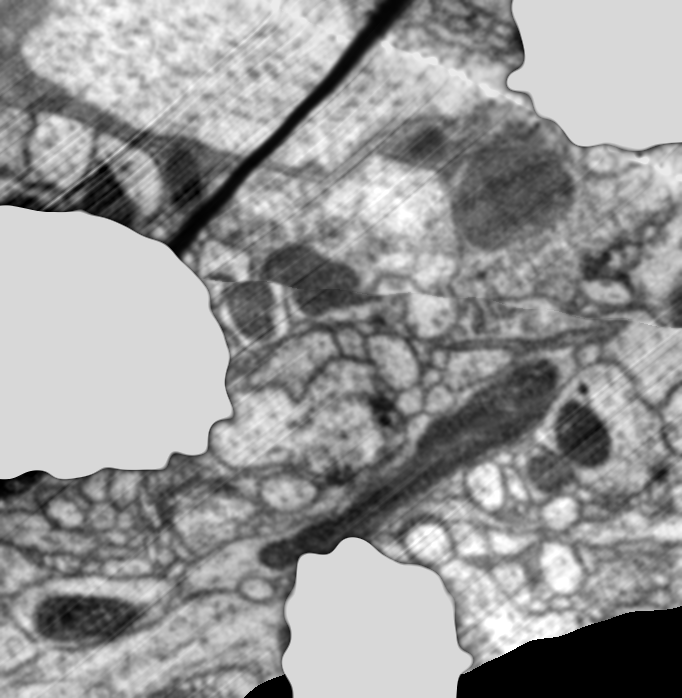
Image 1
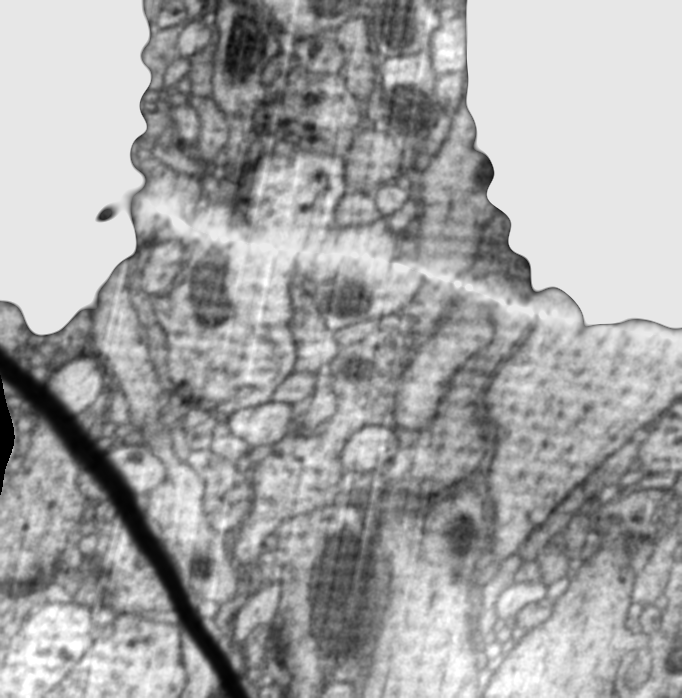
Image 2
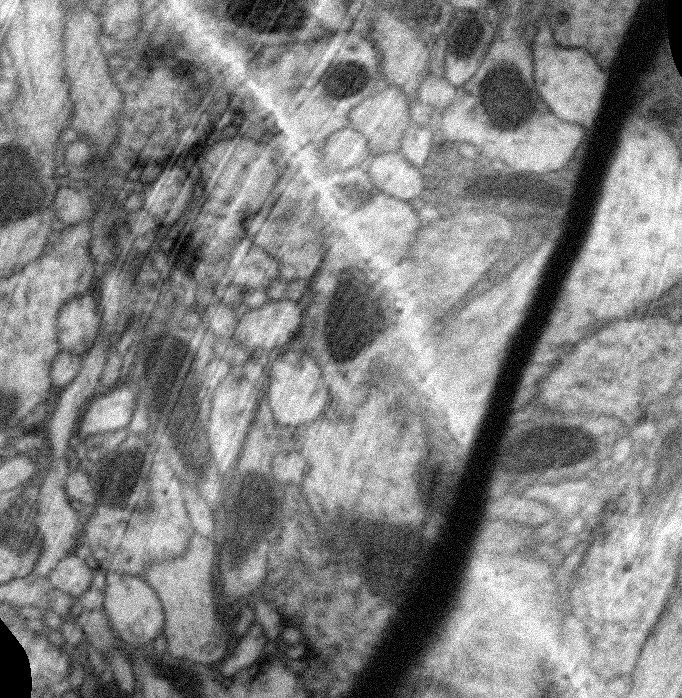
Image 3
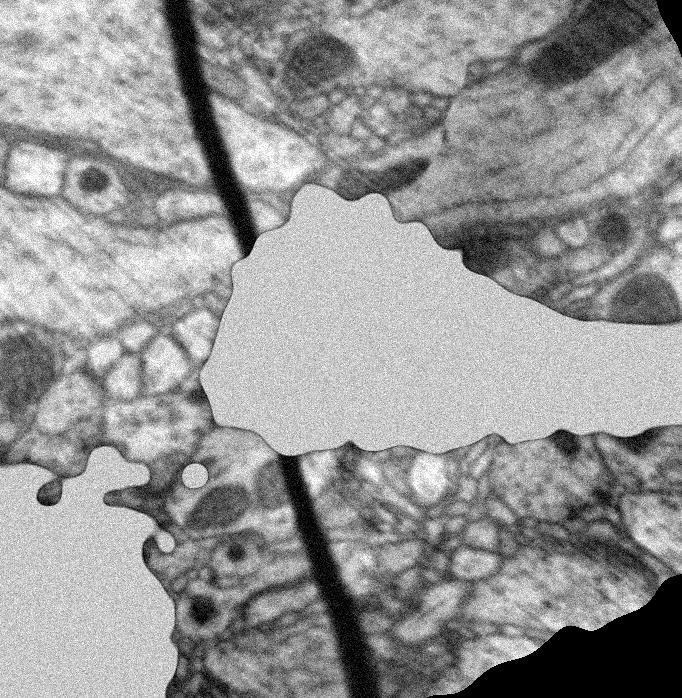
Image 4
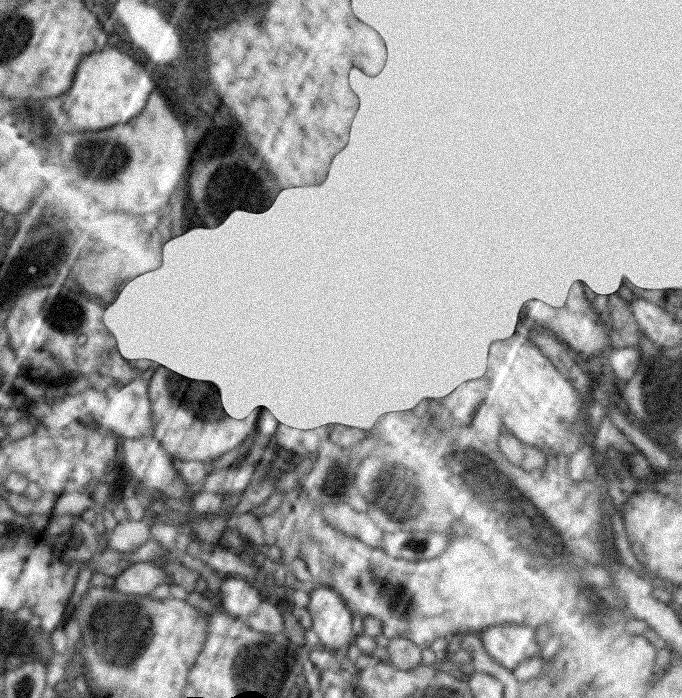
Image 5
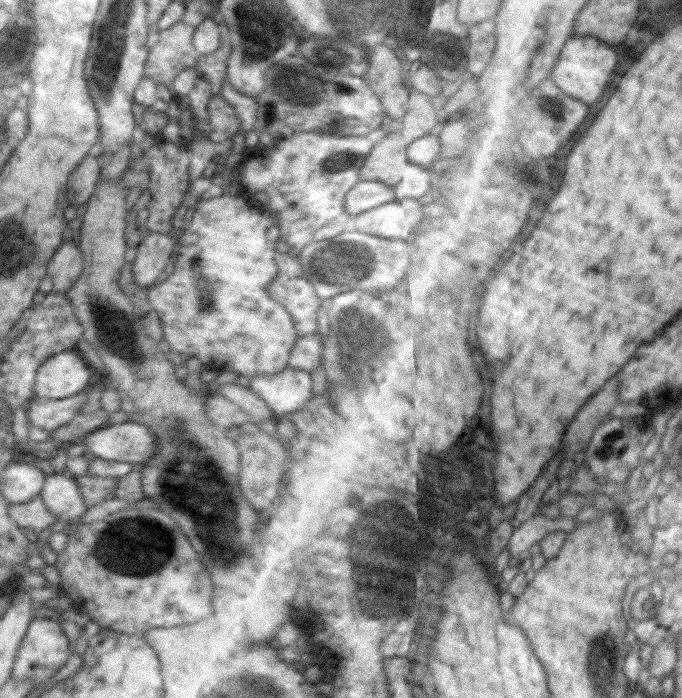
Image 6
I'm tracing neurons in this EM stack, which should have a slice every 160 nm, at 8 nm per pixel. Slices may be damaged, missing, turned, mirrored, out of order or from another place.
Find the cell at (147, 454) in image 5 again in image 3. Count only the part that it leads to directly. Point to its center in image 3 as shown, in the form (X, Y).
(166, 198)

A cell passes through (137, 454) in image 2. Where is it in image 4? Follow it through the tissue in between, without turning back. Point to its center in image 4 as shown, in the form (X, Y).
(429, 483)

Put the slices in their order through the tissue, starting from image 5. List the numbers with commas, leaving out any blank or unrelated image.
5, 3, 1, 6, 2, 4

